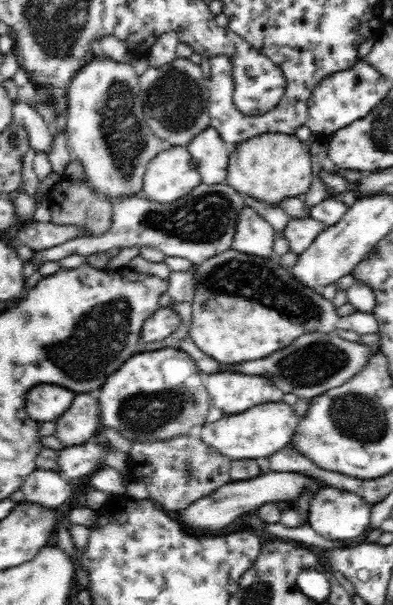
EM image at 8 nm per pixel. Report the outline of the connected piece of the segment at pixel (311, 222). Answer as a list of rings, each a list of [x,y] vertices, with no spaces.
[[[310,217],[292,218],[282,231],[276,233],[274,241],[278,238],[284,238],[288,241],[290,251],[299,256],[308,249],[308,246],[316,239],[316,235],[325,228],[325,224],[321,224]]]

